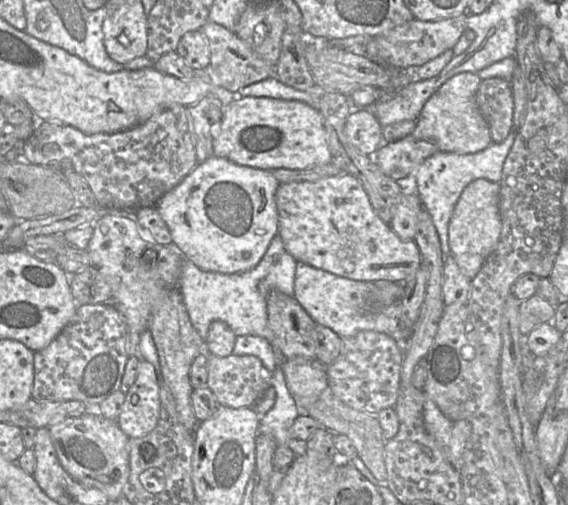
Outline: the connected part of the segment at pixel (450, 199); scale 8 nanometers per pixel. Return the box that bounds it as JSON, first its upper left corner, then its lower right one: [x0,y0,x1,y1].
[415,129,516,264]

